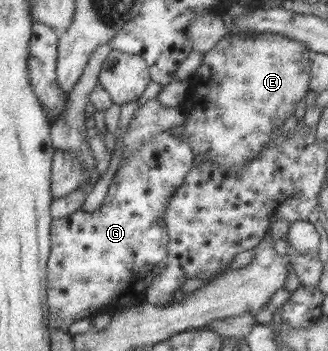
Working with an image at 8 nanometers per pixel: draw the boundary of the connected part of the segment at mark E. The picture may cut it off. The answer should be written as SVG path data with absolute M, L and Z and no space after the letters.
M270 32L252 33L246 34L245 37L242 33L228 33L225 37L220 38L210 50L202 53L202 61L195 70L195 73L200 80L206 80L206 82L190 82L190 86L188 86L188 94L196 97L186 97L179 104L179 107L183 108L183 112L185 112L184 122L182 124L182 134L179 136L185 140L185 143L189 146L191 152L198 154L203 162L213 162L213 164L216 164L220 169L224 169L224 171L232 171L232 169L238 171L238 169L240 169L241 166L244 166L249 160L262 154L262 151L267 147L268 140L270 140L272 130L278 128L278 126L283 124L286 118L292 116L296 104L298 104L298 102L300 102L300 100L302 100L309 92L311 55L312 52L309 51L308 46L280 34Z

